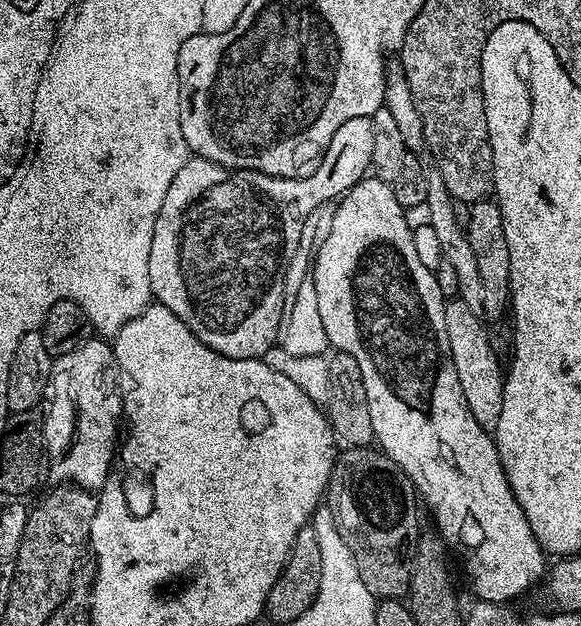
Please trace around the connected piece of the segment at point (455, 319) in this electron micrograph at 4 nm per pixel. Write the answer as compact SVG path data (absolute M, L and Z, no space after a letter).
M460 297L447 301L444 308L444 328L448 332L448 348L452 352L452 364L456 364L456 372L460 380L460 392L464 392L466 410L480 424L480 428L493 432L496 428L496 420L500 420L500 408L502 407L502 383L504 381L503 363L498 363L498 358L494 355L494 346L490 343L490 338L486 335L486 330L482 327L483 319L479 311L469 306Z

